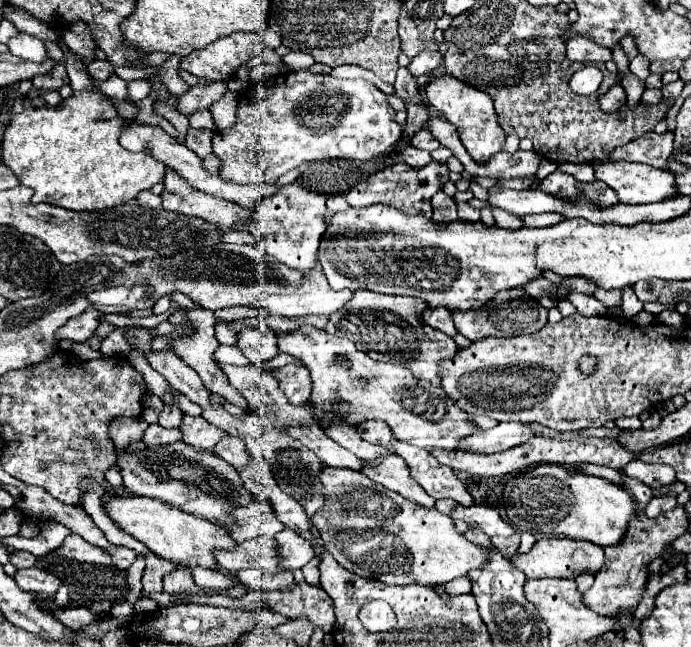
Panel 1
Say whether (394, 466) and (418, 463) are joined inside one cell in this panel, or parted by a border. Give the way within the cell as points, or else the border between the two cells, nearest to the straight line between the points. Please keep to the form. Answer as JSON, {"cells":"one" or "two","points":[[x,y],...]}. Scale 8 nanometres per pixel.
{"cells":"two","points":[[391,451],[405,459],[410,469],[411,477],[417,483],[420,483],[421,487],[436,500]]}

